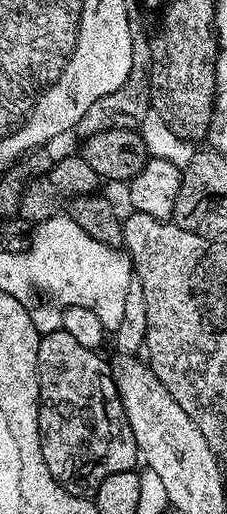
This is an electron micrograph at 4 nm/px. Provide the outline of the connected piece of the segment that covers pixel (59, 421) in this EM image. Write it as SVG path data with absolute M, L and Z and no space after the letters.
M61 327L43 334L38 343L36 376L40 383L42 459L46 459L50 475L54 475L63 489L81 495L91 494L102 483L102 479L106 479L106 475L114 475L114 471L130 471L138 465L134 431L130 431L130 423L116 390L109 362L104 362L98 354L96 349L82 346L78 339Z

